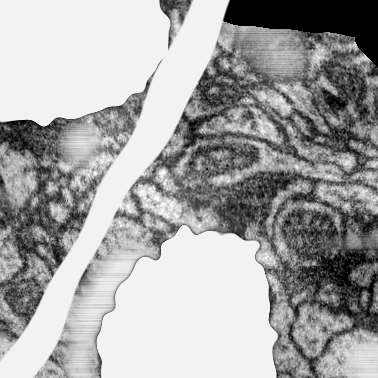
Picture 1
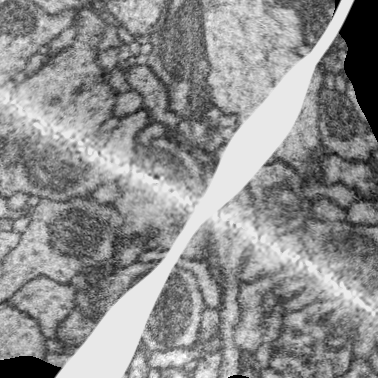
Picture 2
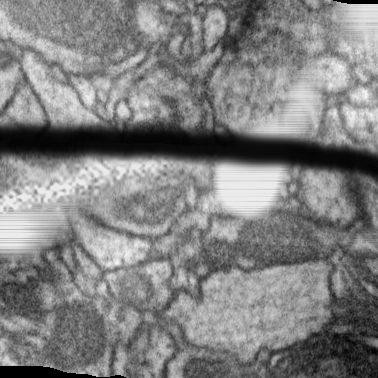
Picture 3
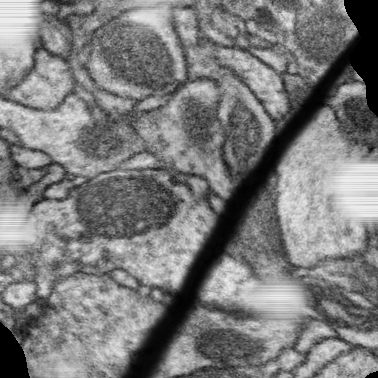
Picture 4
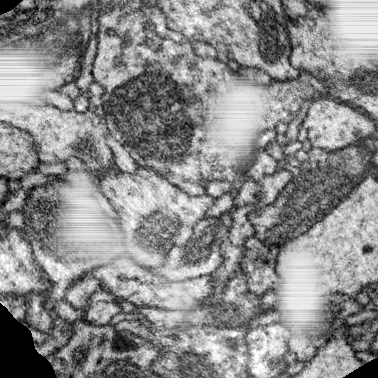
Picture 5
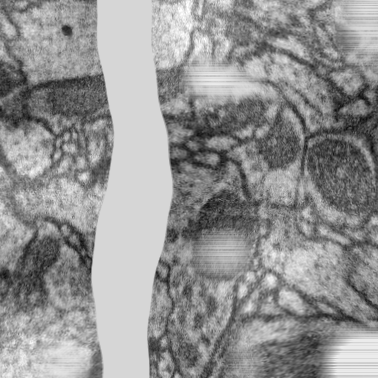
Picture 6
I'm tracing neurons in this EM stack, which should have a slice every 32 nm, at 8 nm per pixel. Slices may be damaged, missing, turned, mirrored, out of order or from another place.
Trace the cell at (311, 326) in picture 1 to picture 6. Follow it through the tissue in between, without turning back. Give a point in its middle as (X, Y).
(371, 281)

